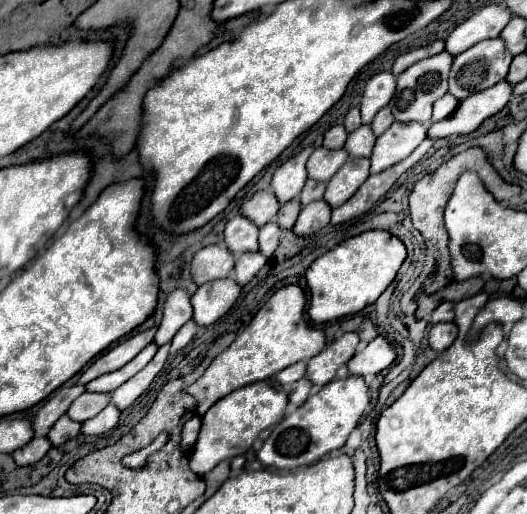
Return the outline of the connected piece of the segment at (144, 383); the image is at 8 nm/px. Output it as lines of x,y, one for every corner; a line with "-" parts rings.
162,345
162,347
156,351
154,359
152,359
140,373
136,373
134,377
130,377
126,383
122,383
122,385
112,393
112,403
114,403
120,411
124,411
128,405
132,405
132,403
150,387
150,383
152,383
154,377
162,371
162,367
164,367
164,363
166,363
166,359
168,359
168,347
170,347
170,345

